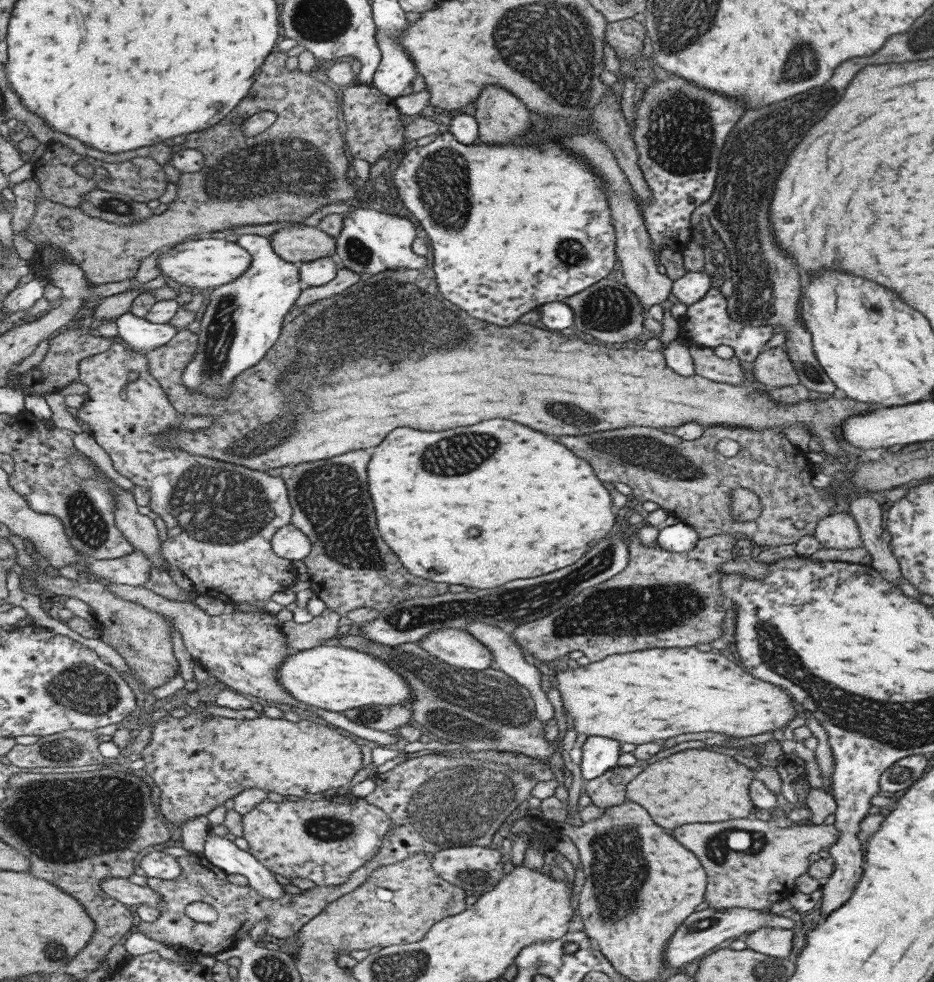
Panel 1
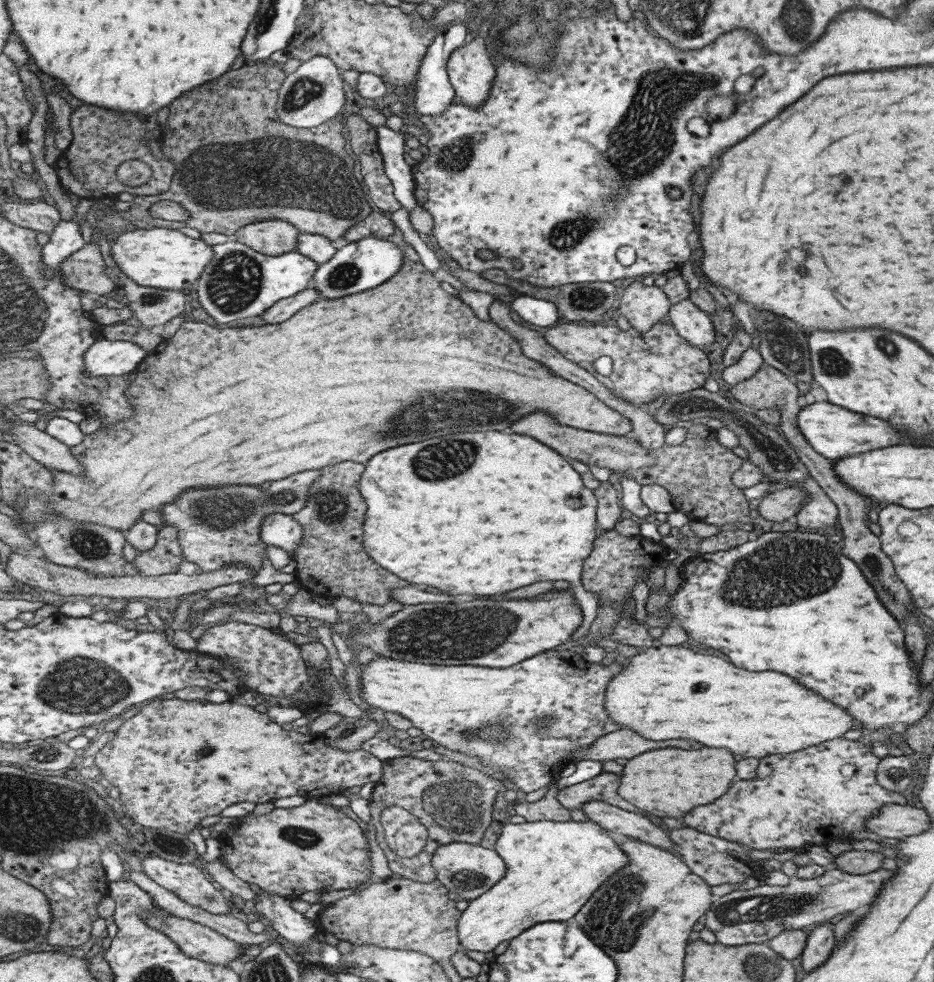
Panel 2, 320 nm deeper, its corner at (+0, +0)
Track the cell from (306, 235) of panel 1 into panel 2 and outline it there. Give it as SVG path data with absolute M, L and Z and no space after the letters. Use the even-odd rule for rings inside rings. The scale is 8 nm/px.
M271 219L244 226L232 239L241 241L253 251L268 256L283 256L287 252L297 252L300 234L294 224L286 220Z

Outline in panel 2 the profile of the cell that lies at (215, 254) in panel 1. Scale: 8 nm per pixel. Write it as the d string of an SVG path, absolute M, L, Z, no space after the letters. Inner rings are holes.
M170 228L125 231L111 244L112 258L119 269L135 283L165 290L185 290L199 282L205 268L213 262L213 246Z

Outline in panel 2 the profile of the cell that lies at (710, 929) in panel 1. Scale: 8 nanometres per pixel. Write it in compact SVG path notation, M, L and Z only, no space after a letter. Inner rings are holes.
M827 867L821 876L803 880L791 877L786 886L762 885L753 889L737 889L715 897L705 911L704 926L725 946L761 944L786 930L803 930L831 920L837 914L865 909L880 893L893 871L878 869L869 874L845 874Z

